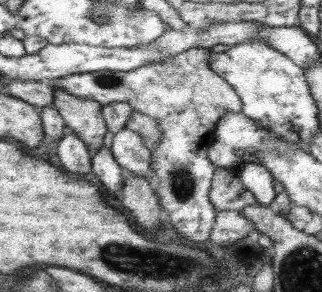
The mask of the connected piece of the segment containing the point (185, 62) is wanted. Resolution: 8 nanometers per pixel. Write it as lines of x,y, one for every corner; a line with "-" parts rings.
192,47
190,50
173,56
165,62
143,65
132,71
93,71
56,78
50,87
61,87
74,97
93,99
98,103
129,103
133,110
139,111
156,120
163,133
159,144
151,152
151,171
156,177
158,188
155,193
159,205
168,213
170,223
176,233
197,244
206,243
217,215
216,208
210,202
210,189
214,178
215,165
208,159
207,151
212,144
212,136
217,121
227,111
241,111
242,102
236,90
215,71
209,68
210,47

